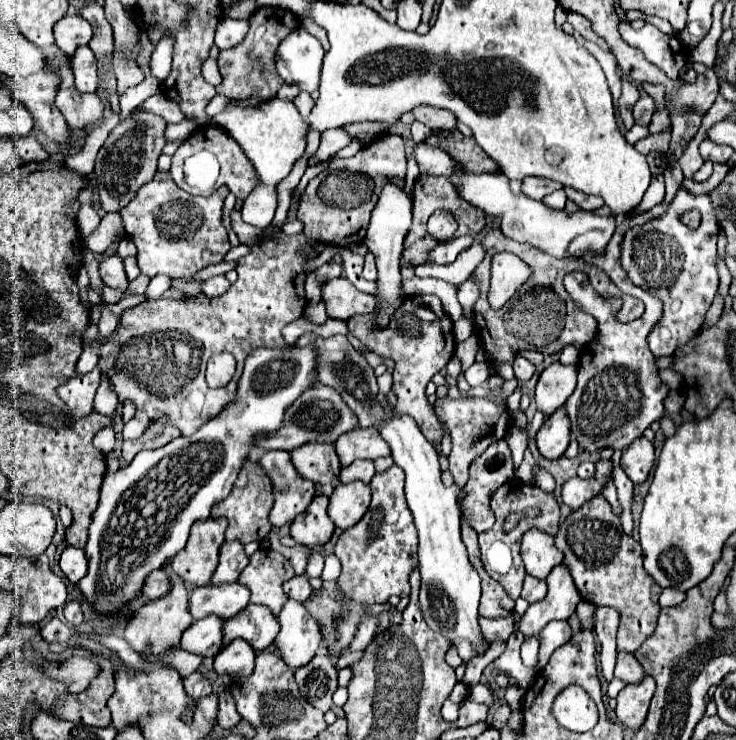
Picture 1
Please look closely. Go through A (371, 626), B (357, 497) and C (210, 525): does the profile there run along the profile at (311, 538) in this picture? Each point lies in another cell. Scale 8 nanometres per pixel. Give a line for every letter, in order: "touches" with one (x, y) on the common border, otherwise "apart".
A: apart
B: touches (328, 514)
C: apart

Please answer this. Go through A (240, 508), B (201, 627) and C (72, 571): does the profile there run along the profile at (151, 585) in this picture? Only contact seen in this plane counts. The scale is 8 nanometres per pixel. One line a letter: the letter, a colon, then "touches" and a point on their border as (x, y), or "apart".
A: apart
B: apart
C: apart

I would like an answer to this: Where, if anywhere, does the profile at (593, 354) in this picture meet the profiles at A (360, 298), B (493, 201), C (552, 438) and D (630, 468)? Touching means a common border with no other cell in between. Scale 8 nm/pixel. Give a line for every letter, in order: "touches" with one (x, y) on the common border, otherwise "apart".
A: apart
B: touches (607, 244)
C: touches (568, 417)
D: touches (632, 442)

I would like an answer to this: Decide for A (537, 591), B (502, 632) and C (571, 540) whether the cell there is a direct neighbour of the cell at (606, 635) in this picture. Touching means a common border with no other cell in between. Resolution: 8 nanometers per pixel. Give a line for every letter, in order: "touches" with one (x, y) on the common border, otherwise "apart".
A: apart
B: apart
C: touches (618, 621)

